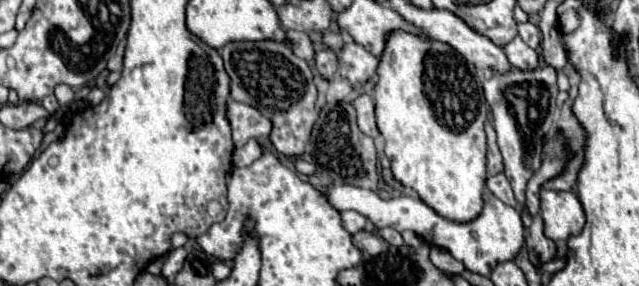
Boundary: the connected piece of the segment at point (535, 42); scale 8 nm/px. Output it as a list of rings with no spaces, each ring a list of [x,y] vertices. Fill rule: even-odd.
[[[519,23],[519,35],[521,39],[531,47],[531,49],[539,49],[539,43],[541,43],[541,31],[537,25],[533,23]]]

